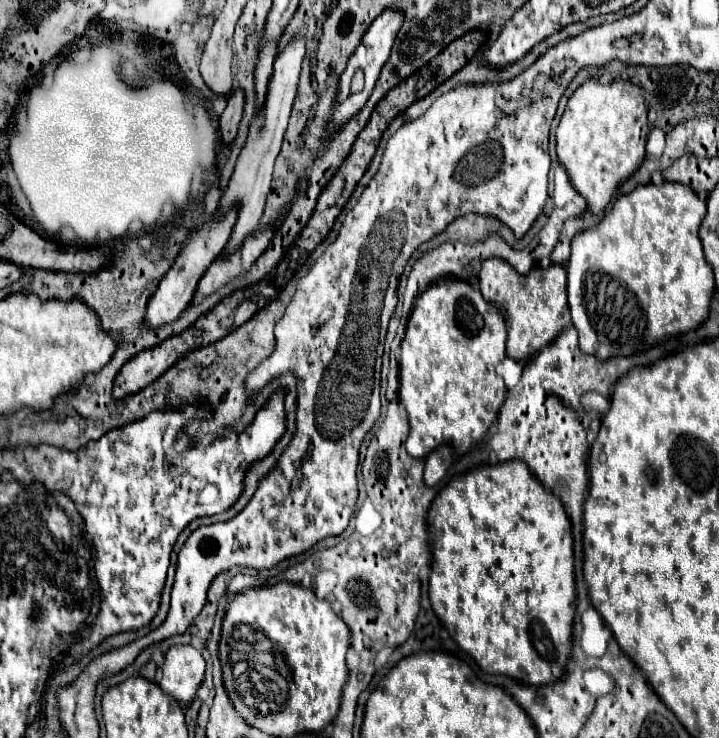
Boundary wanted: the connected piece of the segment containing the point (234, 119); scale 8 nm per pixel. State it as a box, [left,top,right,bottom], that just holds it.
[219,90,243,144]

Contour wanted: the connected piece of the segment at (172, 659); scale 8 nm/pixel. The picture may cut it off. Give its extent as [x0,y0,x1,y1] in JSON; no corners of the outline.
[161,646,205,704]

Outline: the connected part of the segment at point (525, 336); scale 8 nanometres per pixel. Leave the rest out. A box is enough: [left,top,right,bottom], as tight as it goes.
[479,258,571,362]

